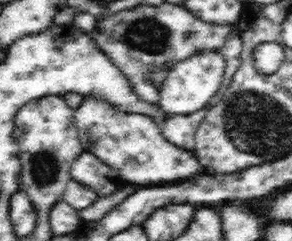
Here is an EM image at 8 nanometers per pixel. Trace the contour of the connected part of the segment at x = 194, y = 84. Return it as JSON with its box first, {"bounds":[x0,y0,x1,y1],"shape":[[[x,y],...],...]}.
{"bounds":[159,50,225,116],"shape":[[[207,50],[205,53],[195,54],[185,62],[177,63],[168,70],[167,79],[159,90],[159,107],[171,116],[189,115],[204,109],[221,87],[225,65],[224,57],[217,50]]]}

